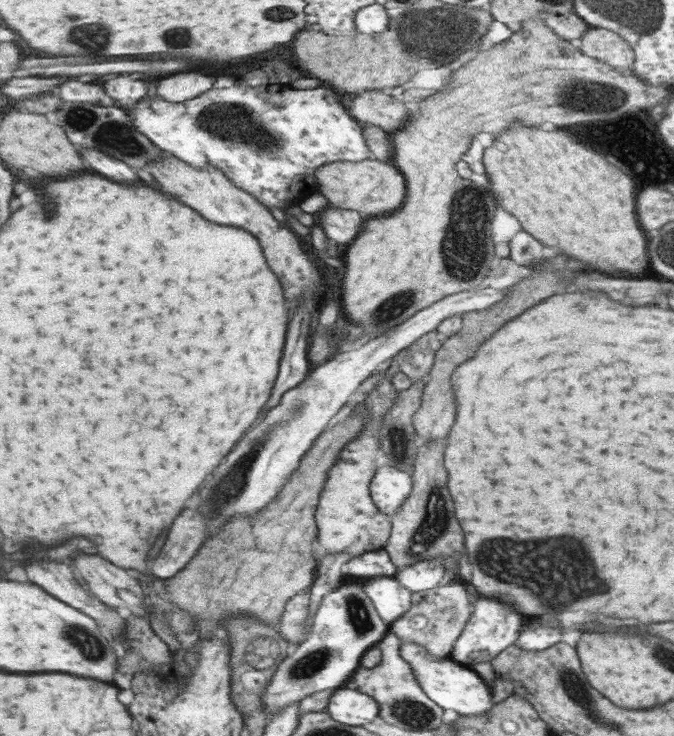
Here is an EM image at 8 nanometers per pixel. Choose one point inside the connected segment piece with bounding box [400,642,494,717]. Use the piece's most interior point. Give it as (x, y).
(452, 687)

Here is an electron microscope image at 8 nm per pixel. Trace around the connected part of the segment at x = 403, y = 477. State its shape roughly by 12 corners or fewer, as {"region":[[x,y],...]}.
{"region":[[376,469],[371,498],[383,514],[393,515],[411,491],[404,471]]}

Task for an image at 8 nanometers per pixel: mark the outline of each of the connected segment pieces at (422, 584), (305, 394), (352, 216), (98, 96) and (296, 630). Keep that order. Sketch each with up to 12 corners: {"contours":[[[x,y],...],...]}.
{"contours":[[[433,560],[398,568],[393,576],[411,594],[447,578]],[[468,289],[283,393],[215,470],[206,542],[277,498],[311,442],[377,364],[505,290]],[[328,205],[316,215],[325,236],[349,244],[361,218],[355,210]],[[65,80],[57,94],[69,105],[117,106],[103,84]],[[309,594],[286,603],[279,632],[297,646],[311,631]]]}

